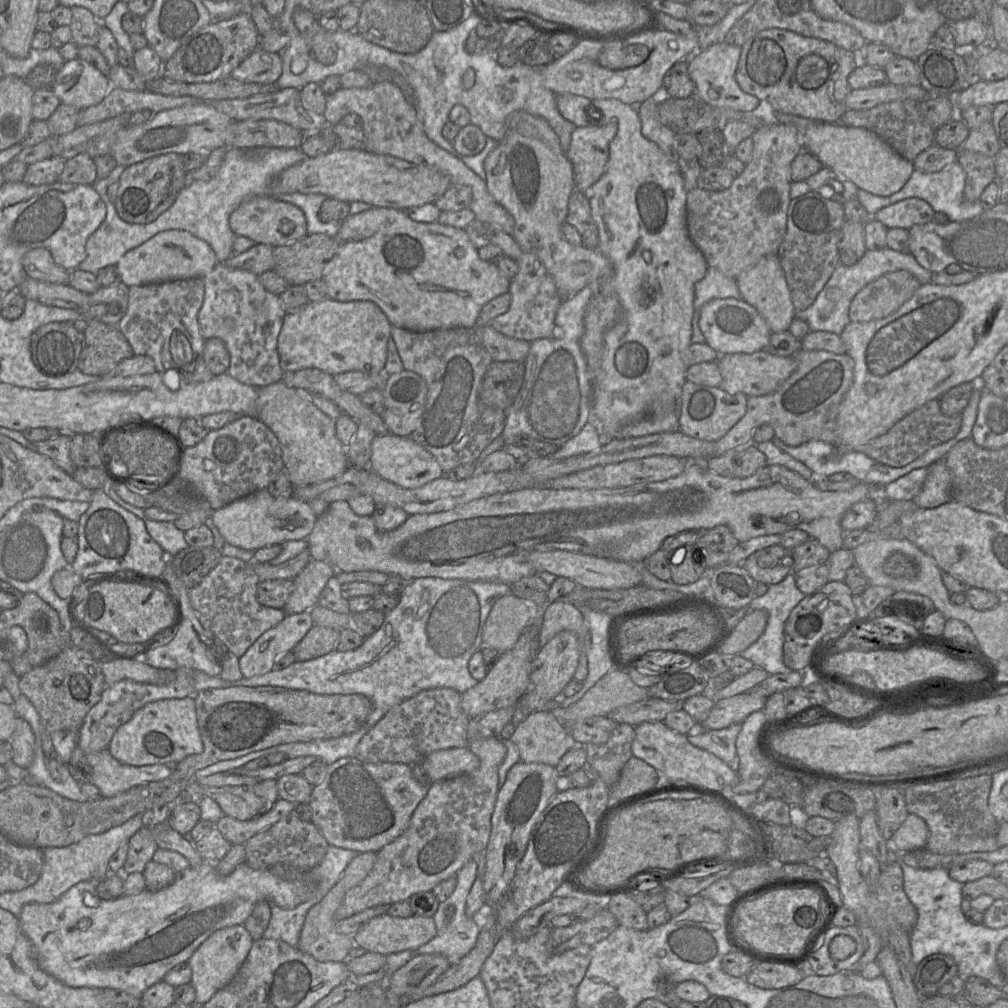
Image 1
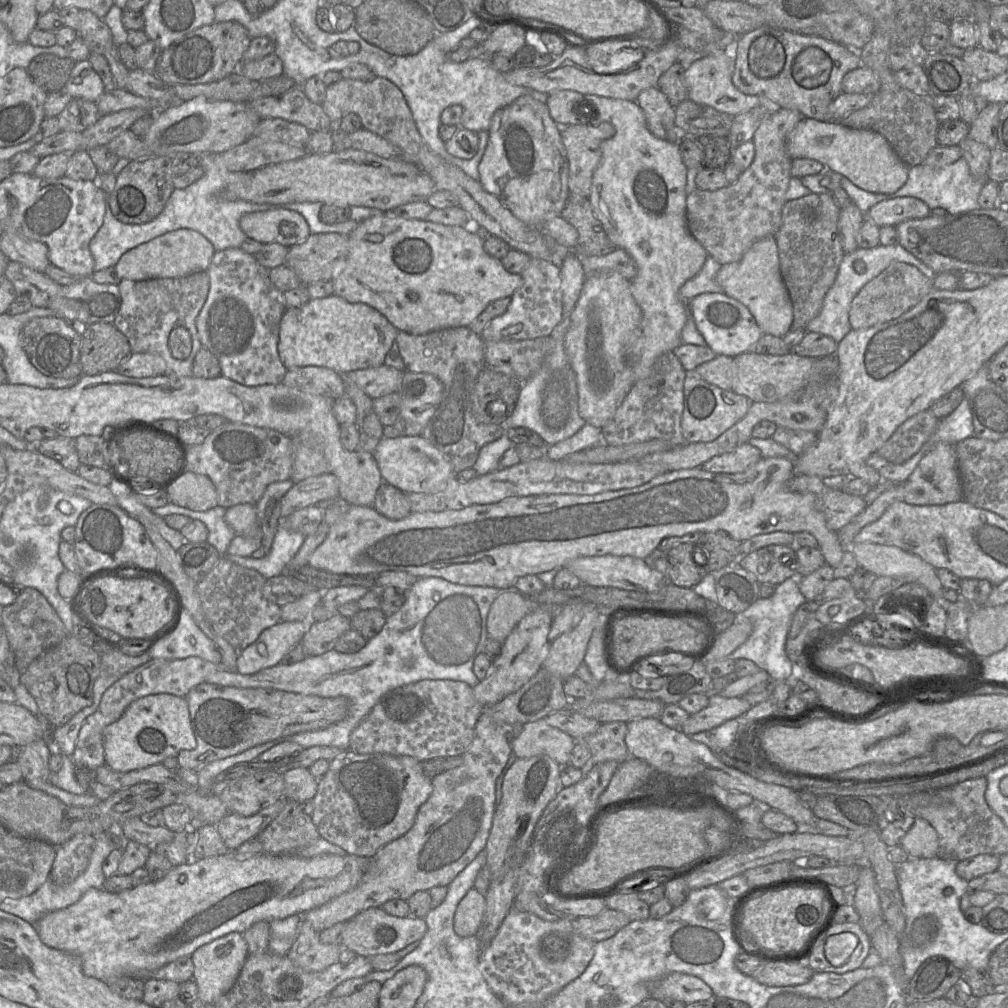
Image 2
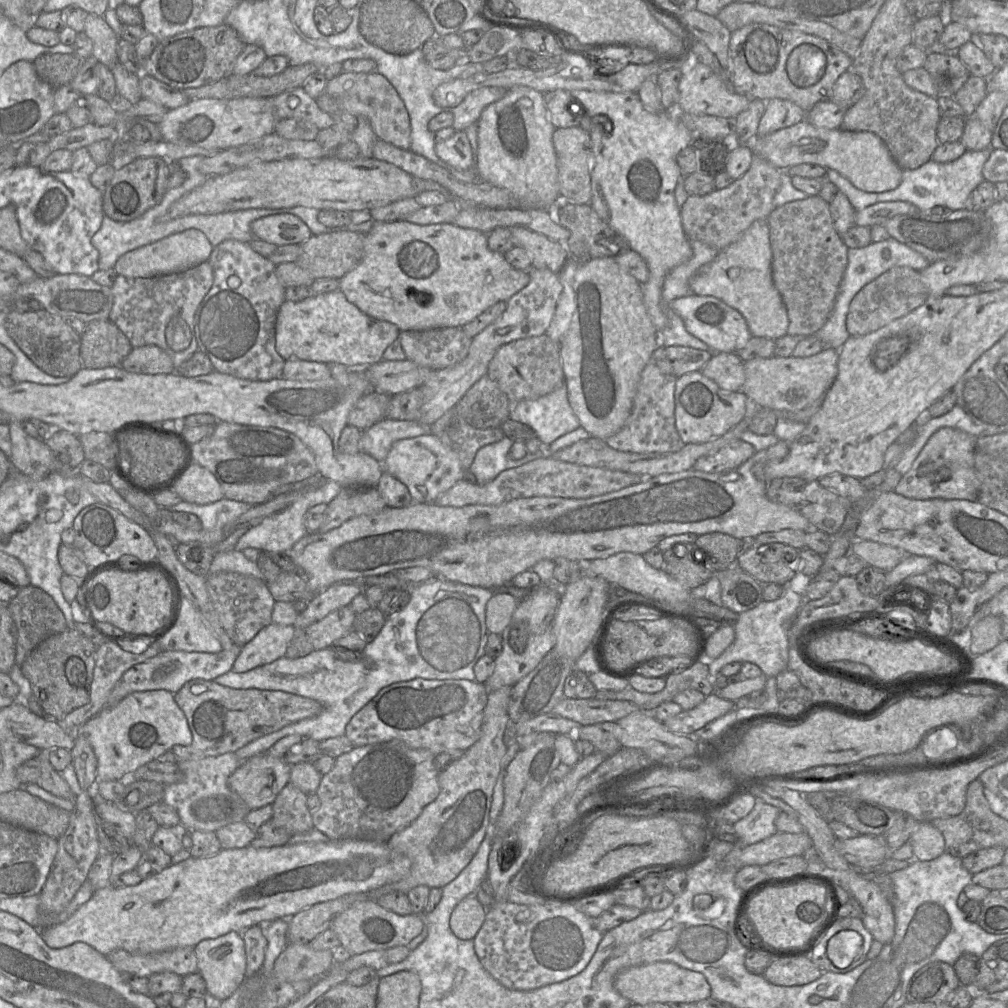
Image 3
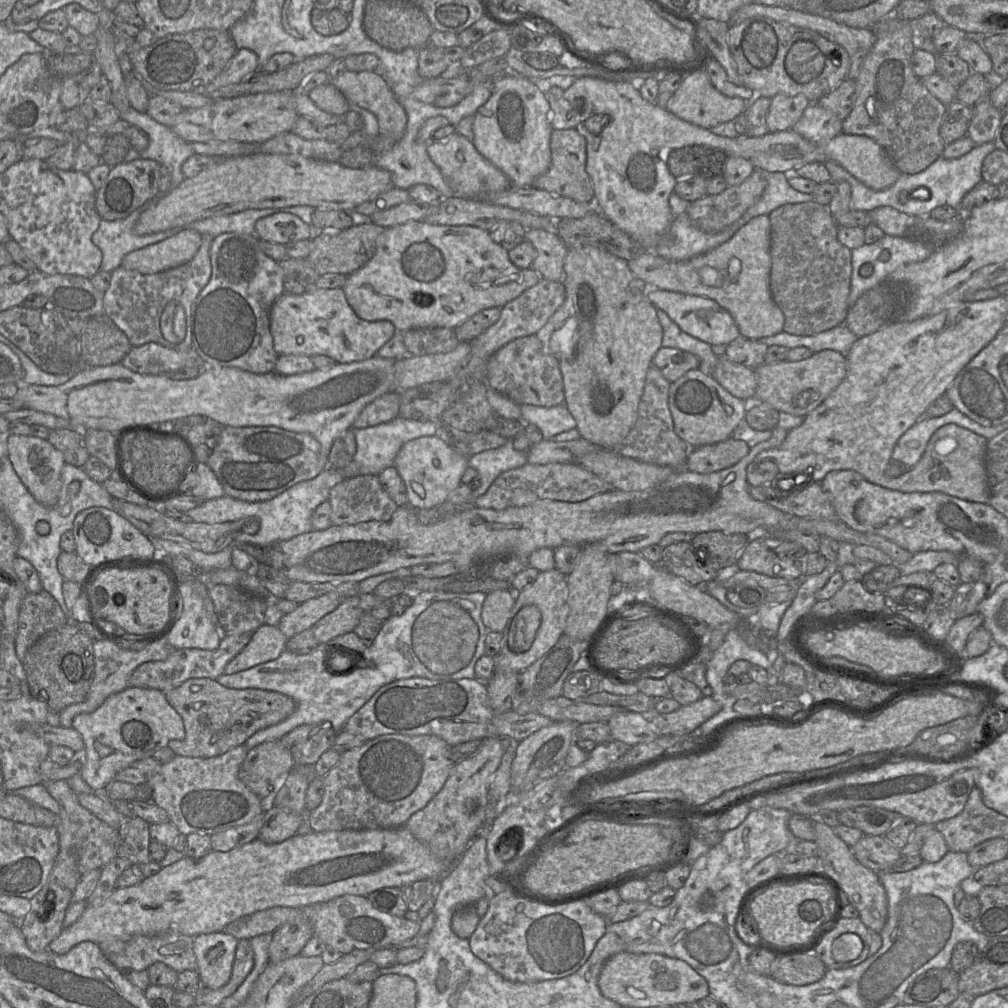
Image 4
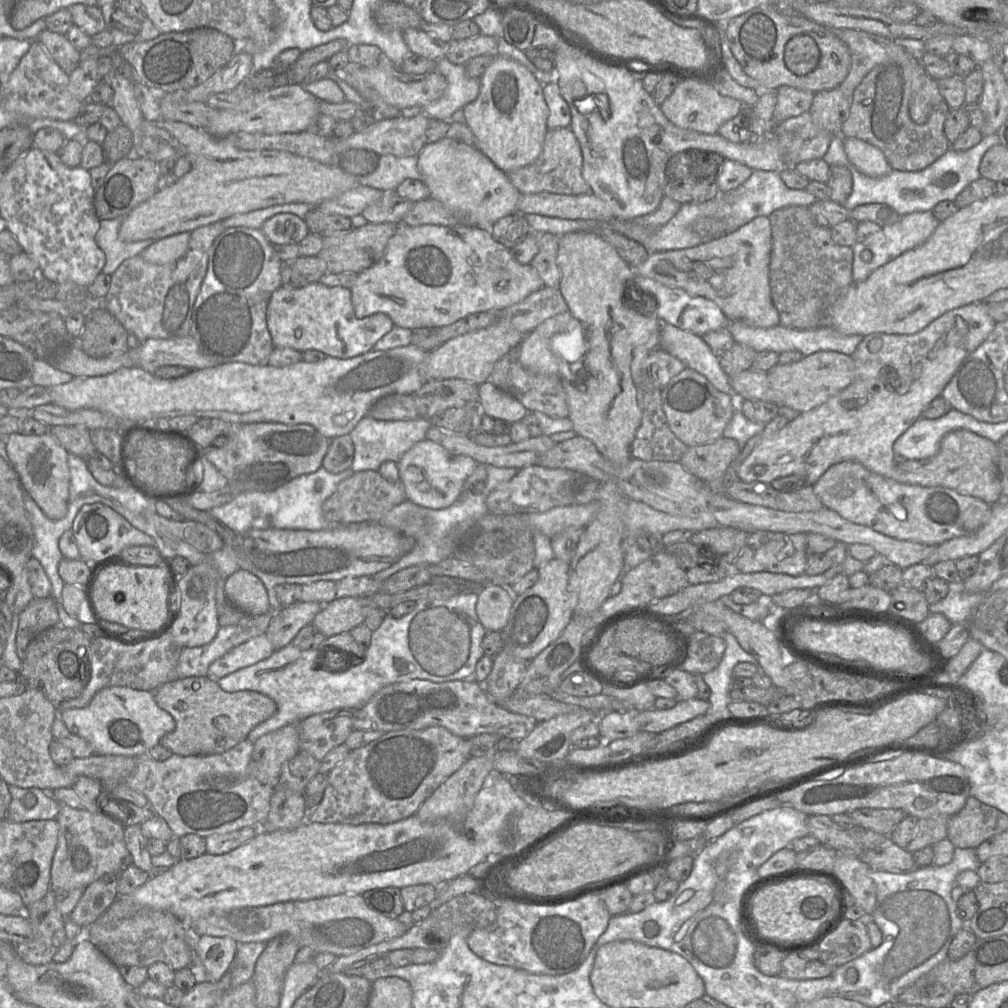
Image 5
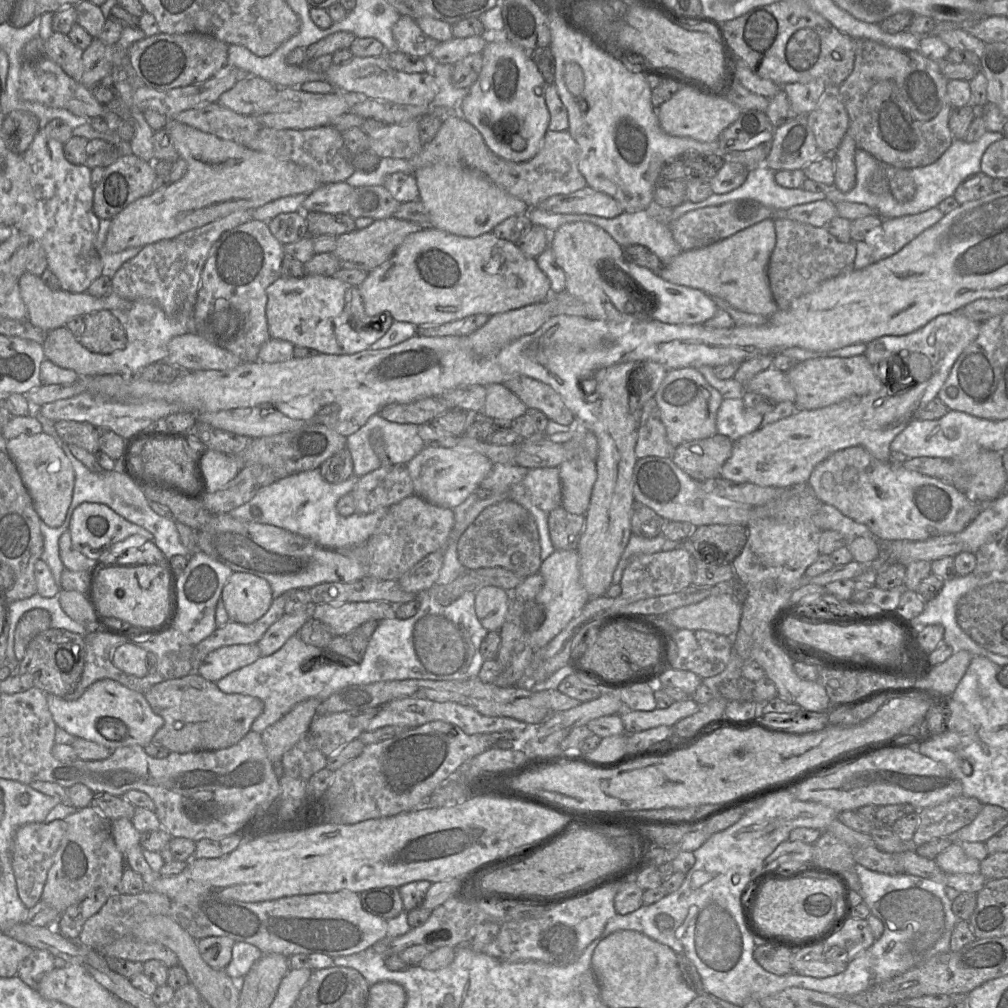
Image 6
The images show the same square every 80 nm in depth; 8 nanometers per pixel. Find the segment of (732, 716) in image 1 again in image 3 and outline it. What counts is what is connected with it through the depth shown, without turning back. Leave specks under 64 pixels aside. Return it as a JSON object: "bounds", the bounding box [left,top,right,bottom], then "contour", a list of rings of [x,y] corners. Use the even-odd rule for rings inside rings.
{"bounds":[662,693,735,735],"contour":[[[711,693],[696,707],[690,710],[682,710],[662,723],[673,733],[692,735],[696,730],[733,710],[734,707],[735,701],[724,699]]]}

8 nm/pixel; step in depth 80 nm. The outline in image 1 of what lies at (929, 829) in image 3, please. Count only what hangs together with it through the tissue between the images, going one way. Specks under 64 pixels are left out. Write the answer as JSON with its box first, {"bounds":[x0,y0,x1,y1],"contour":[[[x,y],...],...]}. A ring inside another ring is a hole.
{"bounds":[890,814,929,852],"contour":[[[908,814],[905,821],[890,839],[890,845],[898,852],[909,852],[926,848],[929,828],[926,822],[915,814]]]}

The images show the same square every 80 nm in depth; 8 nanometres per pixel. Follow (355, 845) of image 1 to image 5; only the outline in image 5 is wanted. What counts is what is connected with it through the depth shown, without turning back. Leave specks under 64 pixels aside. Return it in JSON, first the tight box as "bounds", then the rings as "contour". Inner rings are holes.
{"bounds":[307,726,471,825],"contour":[[[431,726],[423,729],[405,729],[386,732],[379,739],[374,740],[362,747],[349,752],[346,758],[334,767],[327,774],[327,786],[325,788],[322,800],[314,808],[309,809],[307,822],[317,823],[340,823],[359,825],[364,823],[387,824],[400,821],[415,815],[422,803],[454,772],[456,772],[471,757],[471,742],[469,739],[454,735],[449,730],[441,726]]]}

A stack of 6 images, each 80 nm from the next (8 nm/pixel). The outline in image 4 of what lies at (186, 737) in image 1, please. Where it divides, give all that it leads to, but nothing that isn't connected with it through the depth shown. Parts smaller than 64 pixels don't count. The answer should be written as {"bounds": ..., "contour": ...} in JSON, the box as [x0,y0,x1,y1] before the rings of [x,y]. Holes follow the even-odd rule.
{"bounds":[72,687,185,791],"contour":[[[127,687],[110,695],[102,705],[92,713],[82,713],[73,719],[72,728],[78,731],[84,740],[85,749],[79,753],[82,770],[80,775],[93,791],[103,791],[116,774],[135,761],[152,757],[162,747],[168,747],[170,740],[183,740],[185,727],[182,717],[168,703],[165,693],[152,688]]]}

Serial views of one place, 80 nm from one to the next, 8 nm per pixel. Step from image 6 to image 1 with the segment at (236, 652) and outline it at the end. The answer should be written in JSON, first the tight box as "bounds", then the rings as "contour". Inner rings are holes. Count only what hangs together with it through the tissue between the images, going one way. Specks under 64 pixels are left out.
{"bounds":[239,611,313,678],"contour":[[[309,611],[287,615],[279,624],[264,632],[239,658],[242,675],[250,678],[273,670],[277,659],[293,651],[313,625]]]}

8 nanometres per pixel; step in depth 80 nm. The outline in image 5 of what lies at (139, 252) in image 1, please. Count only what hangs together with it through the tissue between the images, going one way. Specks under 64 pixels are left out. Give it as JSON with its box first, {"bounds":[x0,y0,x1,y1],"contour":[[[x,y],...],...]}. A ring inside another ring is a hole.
{"bounds":[141,232,190,265],"contour":[[[181,232],[156,240],[141,252],[142,258],[153,264],[163,265],[182,258],[189,246],[190,233]]]}

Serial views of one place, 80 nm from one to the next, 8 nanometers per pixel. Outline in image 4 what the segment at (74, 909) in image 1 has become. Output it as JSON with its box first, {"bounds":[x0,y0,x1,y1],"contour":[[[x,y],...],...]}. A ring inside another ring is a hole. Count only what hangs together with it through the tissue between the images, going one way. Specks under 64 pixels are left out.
{"bounds":[48,826,452,955],"contour":[[[404,826],[389,829],[344,829],[321,832],[313,831],[309,834],[304,835],[295,834],[292,837],[279,843],[265,843],[257,838],[252,842],[249,842],[227,852],[212,850],[207,855],[198,859],[185,857],[169,866],[162,868],[161,871],[156,875],[145,878],[138,885],[126,888],[116,888],[107,897],[101,899],[98,904],[87,905],[80,918],[71,926],[63,928],[60,935],[49,944],[48,949],[57,955],[63,955],[83,941],[91,941],[99,944],[100,942],[105,940],[127,940],[135,935],[156,935],[168,931],[176,931],[188,936],[192,936],[194,938],[195,936],[200,934],[221,932],[229,923],[241,917],[273,907],[296,908],[308,906],[311,904],[328,902],[343,895],[367,896],[383,888],[404,888],[409,884],[421,880],[439,881],[444,875],[448,873],[451,867],[452,864],[444,864],[444,862],[438,859],[424,843],[414,837],[413,834]]]}

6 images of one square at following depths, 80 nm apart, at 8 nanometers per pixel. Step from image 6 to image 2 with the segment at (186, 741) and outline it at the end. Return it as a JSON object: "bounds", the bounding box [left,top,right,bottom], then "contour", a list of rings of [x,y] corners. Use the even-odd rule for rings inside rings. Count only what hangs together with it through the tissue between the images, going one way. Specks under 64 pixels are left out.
{"bounds":[177,682,350,770],"contour":[[[206,682],[194,686],[185,698],[188,702],[197,745],[193,750],[181,750],[177,760],[179,767],[190,770],[200,770],[209,763],[239,754],[277,738],[327,728],[343,720],[350,709],[350,701],[346,697],[324,698],[275,689],[236,688]]]}

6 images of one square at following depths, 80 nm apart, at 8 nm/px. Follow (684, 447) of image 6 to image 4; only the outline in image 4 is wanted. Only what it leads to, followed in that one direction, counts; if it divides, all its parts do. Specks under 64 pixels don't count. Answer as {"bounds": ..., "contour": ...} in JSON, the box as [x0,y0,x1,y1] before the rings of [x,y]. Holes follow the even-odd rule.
{"bounds":[684,439,750,474],"contour":[[[728,439],[698,448],[691,448],[684,467],[691,472],[709,474],[737,464],[750,451],[742,440]]]}

